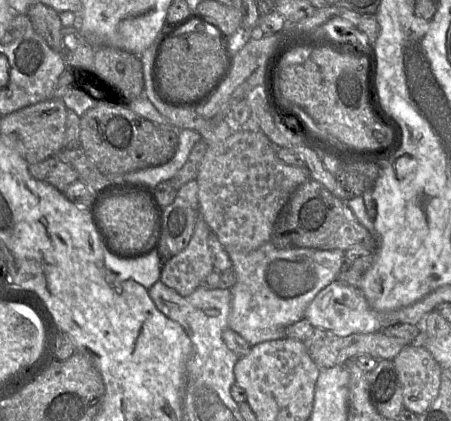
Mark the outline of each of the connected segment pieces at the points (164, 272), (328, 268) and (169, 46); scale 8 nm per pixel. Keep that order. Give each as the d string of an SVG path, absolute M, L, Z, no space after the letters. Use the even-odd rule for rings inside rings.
M199 214L189 244L162 267L159 280L181 296L192 294L215 269L208 245L210 232Z
M271 241L249 252L228 252L237 275L237 282L230 289L232 293L228 327L240 334L251 346L258 343L286 337L288 326L304 318L305 311L315 296L337 276L345 264L345 251L320 250L315 248L276 248Z
M207 33L173 34L164 43L157 80L163 94L174 101L191 101L203 96L225 66L225 53L217 37Z

